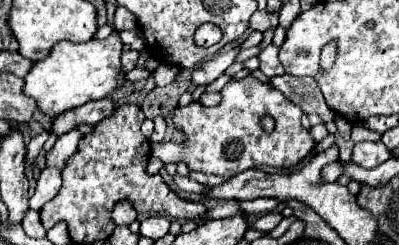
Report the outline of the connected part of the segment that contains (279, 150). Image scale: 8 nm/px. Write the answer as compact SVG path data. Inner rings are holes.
M245 76L225 84L221 90L221 104L215 108L205 108L199 102L191 102L185 108L175 108L175 126L185 132L187 142L185 146L175 142L151 143L151 156L164 164L183 160L189 170L199 170L223 178L231 178L257 166L287 168L301 162L315 146L309 130L301 126L301 114L301 108L289 102L279 90L259 82L253 76ZM263 114L275 118L277 126L271 134L265 134L257 124Z

